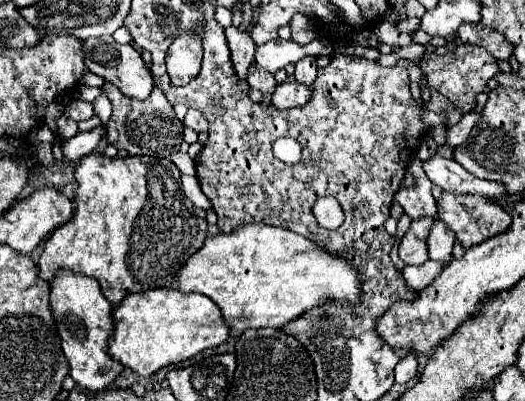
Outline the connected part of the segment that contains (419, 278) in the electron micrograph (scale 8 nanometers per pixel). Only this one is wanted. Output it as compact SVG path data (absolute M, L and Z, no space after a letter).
M432 260L424 262L422 266L406 266L402 270L404 278L408 280L408 284L412 284L412 288L416 292L420 292L422 288L426 288L426 284L430 284L430 280L434 280L434 276L442 270L442 264L434 264Z

